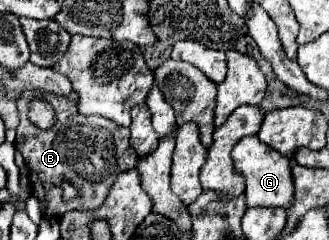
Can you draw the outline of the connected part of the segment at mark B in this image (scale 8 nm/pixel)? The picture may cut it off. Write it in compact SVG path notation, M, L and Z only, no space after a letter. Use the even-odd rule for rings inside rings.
M24 91L21 96L18 96L18 112L20 112L20 126L16 130L16 148L22 152L24 160L26 160L26 166L30 170L30 176L32 176L32 194L40 200L40 210L44 216L62 216L64 212L68 210L96 210L102 206L110 186L114 184L114 180L126 172L126 170L132 170L136 168L138 164L138 156L134 152L134 148L130 146L128 138L130 138L130 132L128 128L122 128L106 118L100 118L100 116L82 116L78 113L77 109L78 95L75 91L69 96L54 96L50 92L41 91ZM37 96L48 100L54 110L56 110L56 116L58 116L58 122L54 124L54 128L50 130L38 130L36 126L30 124L28 120L28 100ZM62 182L68 182L68 184L74 184L78 188L78 196L74 200L64 200L62 196Z

